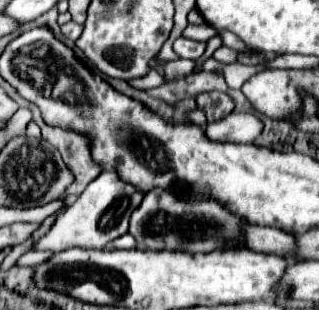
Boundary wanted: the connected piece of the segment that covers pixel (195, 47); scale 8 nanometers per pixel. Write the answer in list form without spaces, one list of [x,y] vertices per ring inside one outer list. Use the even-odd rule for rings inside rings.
[[[176,38],[174,40],[174,52],[178,58],[190,58],[190,60],[198,60],[206,50],[206,42],[196,42],[190,38]]]

